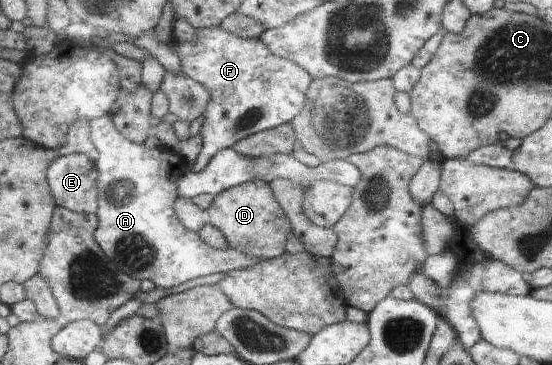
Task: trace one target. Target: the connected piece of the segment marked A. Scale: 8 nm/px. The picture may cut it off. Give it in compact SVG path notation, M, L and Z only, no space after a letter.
M109 116L92 119L89 125L92 142L98 151L98 158L95 161L98 174L98 210L95 213L98 217L98 227L93 232L93 239L113 263L119 263L119 267L127 271L127 275L135 275L137 279L149 279L161 289L171 289L189 279L213 275L220 271L221 273L239 271L265 260L241 253L229 246L224 248L208 246L196 231L181 225L173 204L178 196L178 181L188 167L182 155L167 147L151 149L144 144L136 144L115 127L114 120Z

